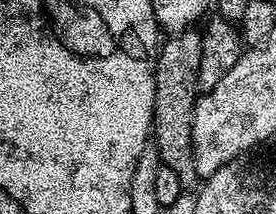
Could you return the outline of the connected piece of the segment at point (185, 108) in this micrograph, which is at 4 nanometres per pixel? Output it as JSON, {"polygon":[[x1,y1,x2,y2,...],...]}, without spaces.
{"polygon":[[195,28,172,34,160,45,155,59,153,142,159,160,178,172,178,179,185,190,194,189,199,180,194,162,192,124,199,99,197,72,201,68,202,39,202,33]]}

